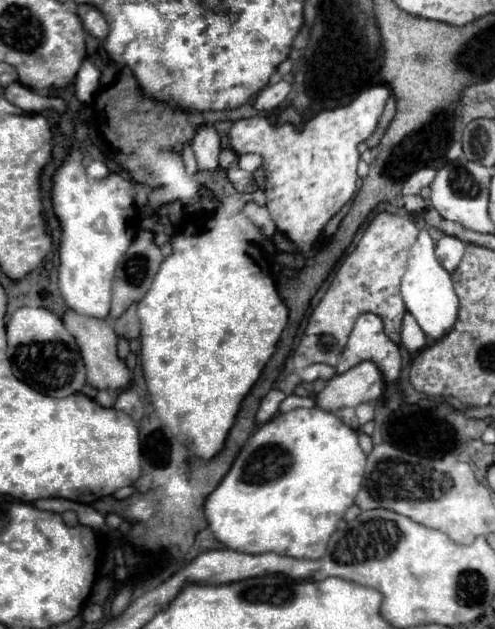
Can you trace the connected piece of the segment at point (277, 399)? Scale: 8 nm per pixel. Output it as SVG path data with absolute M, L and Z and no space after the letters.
M271 389L263 399L261 399L261 405L257 409L257 415L255 415L255 421L257 423L267 423L277 411L279 411L279 403L285 399L285 393L279 391L279 389Z

